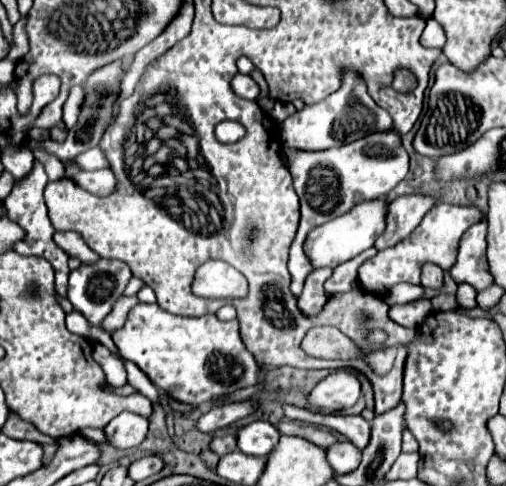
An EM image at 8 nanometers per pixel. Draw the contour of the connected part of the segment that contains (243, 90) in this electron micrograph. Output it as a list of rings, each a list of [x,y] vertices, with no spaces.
[[[238,73],[238,75],[232,79],[232,89],[234,89],[234,93],[236,93],[238,97],[242,97],[242,99],[256,99],[258,93],[260,93],[256,81],[254,81],[250,75],[242,75],[242,73]]]

